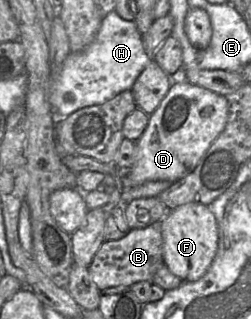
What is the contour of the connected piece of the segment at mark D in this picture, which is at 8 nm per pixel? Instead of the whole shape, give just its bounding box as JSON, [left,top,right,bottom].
[84,82,229,210]

